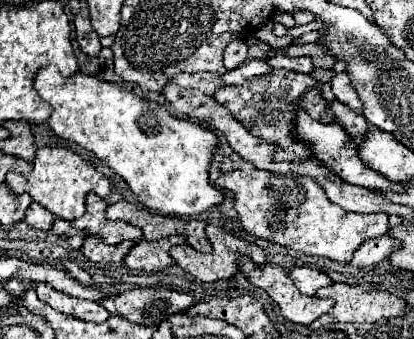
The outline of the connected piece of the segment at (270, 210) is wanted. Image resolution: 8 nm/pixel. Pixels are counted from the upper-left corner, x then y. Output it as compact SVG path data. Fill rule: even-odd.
M239 168L217 178L219 188L235 192L235 210L243 228L257 236L271 240L279 246L291 248L301 254L323 256L335 262L349 262L355 248L367 238L387 234L387 214L349 214L331 204L315 182L295 182L293 176L279 176L257 168ZM323 196L323 198L303 198Z

